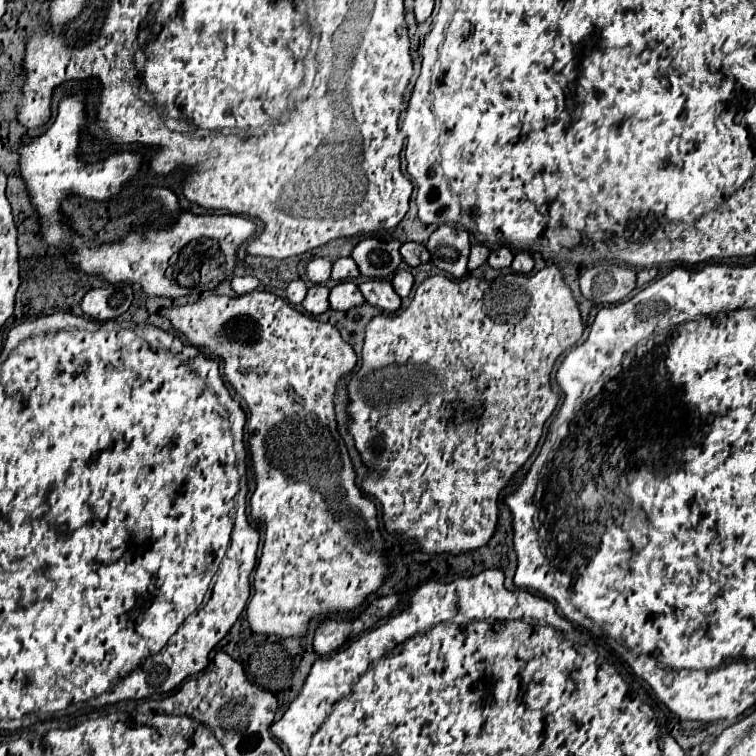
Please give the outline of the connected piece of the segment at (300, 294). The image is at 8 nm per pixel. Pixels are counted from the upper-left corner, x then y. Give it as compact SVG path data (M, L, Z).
M300 279L292 281L292 283L286 287L286 297L288 297L288 301L294 303L294 305L302 303L304 297L306 297L306 285L304 285L304 281L300 281Z

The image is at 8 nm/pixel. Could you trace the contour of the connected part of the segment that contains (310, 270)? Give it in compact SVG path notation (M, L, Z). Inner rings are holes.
M312 259L306 267L306 277L312 283L320 285L320 283L330 279L330 269L332 269L332 263L328 259Z

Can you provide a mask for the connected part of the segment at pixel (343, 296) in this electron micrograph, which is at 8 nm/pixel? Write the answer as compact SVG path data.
M344 281L344 283L338 283L334 289L330 289L330 299L328 301L330 301L330 309L348 311L356 305L362 305L364 297L362 297L356 283Z

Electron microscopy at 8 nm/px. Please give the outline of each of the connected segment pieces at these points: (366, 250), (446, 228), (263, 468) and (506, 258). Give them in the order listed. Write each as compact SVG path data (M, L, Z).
M364 237L356 243L350 257L356 261L358 271L370 279L386 279L396 273L402 257L400 257L400 241L396 239L378 239Z
M440 225L428 239L426 249L432 257L432 263L454 275L456 279L466 275L468 253L470 253L470 235L466 229L456 229L452 225Z
M252 291L240 297L224 297L224 295L210 295L206 299L200 299L196 303L188 303L184 307L174 307L174 309L166 309L162 311L162 315L170 317L172 325L186 333L188 341L202 349L204 353L212 353L216 357L220 357L224 361L224 375L228 379L228 383L232 385L232 389L238 393L238 397L242 397L248 405L248 443L250 443L250 451L252 451L252 467L254 467L254 475L256 475L256 491L250 499L250 507L252 507L252 519L256 523L260 523L264 527L264 545L262 545L262 555L258 561L258 567L254 571L254 595L250 599L248 605L248 621L250 627L256 633L276 633L282 637L292 637L292 635L304 635L308 629L308 621L316 619L316 617L326 617L326 615L336 615L340 611L356 611L362 607L366 595L374 593L382 581L390 575L390 569L386 569L386 555L382 553L382 535L378 531L378 521L376 521L376 507L374 503L364 497L360 493L360 489L356 487L354 479L354 467L350 461L350 455L346 451L346 445L342 441L342 437L338 435L336 429L336 419L334 419L334 391L336 391L336 383L350 373L356 367L356 353L354 349L340 337L338 329L332 327L330 323L322 323L318 319L306 317L302 313L298 313L294 307L290 307L284 299L280 299L274 293L268 291Z
M498 247L498 249L492 249L490 251L490 257L488 257L488 265L490 267L496 267L496 269L506 269L510 267L514 255L508 247Z

